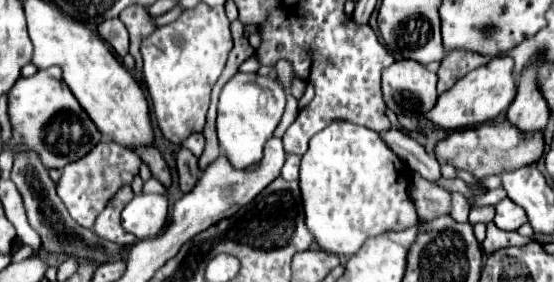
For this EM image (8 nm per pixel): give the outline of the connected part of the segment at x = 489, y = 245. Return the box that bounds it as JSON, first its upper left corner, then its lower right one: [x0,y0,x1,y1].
[483,222,533,254]

